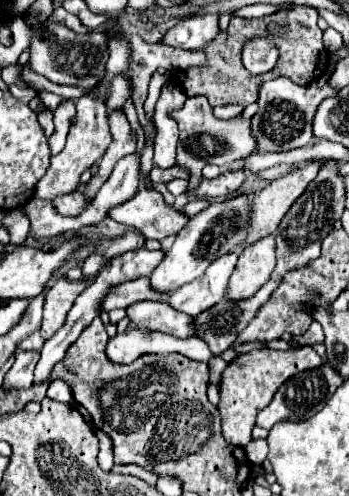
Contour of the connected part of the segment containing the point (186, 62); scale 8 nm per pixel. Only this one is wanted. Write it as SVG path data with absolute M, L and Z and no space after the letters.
M132 34L128 36L128 42L130 42L130 50L132 50L132 62L130 62L130 70L127 70L124 74L130 76L132 99L137 110L139 121L142 124L142 128L144 128L144 134L146 134L146 138L154 144L154 140L156 140L156 126L146 118L143 108L148 96L150 76L152 76L160 66L166 68L168 72L204 66L204 64L206 64L206 54L204 54L202 50L182 50L182 48L170 48L170 46L160 46L160 44L146 44L140 36L132 36Z

